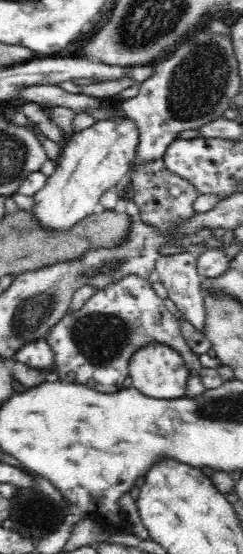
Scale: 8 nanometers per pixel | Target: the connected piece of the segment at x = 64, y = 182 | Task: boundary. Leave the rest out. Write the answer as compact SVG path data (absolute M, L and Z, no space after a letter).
M113 118L97 122L94 127L76 132L74 137L64 141L64 149L61 150L55 172L47 177L44 187L33 195L33 204L29 211L34 216L38 227L44 232L71 230L84 218L98 213L100 198L104 196L107 189L111 189L118 182L123 181L130 170L134 155L136 155L139 136L137 126L133 123L132 118Z

